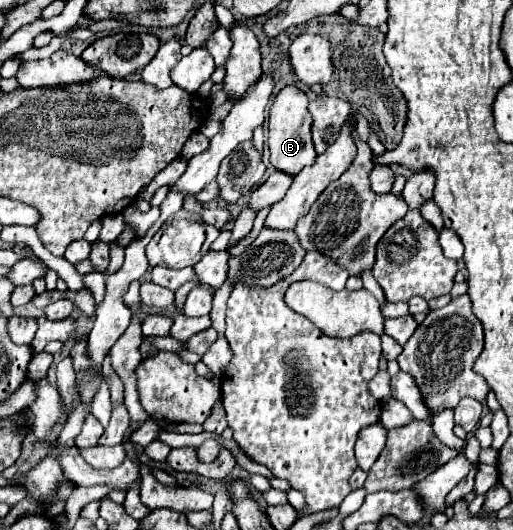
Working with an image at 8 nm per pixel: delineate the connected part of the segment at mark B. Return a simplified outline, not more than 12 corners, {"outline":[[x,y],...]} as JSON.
{"outline":[[284,87],[270,109],[270,163],[286,173],[316,161],[310,99]]}

